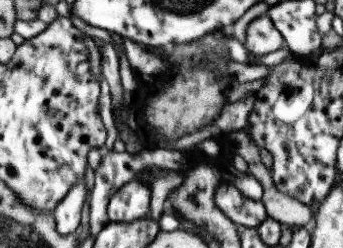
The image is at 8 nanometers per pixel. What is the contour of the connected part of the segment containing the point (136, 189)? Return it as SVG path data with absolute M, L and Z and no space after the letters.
M135 179L121 187L108 203L107 213L111 222L129 223L150 213L151 191L148 185Z

